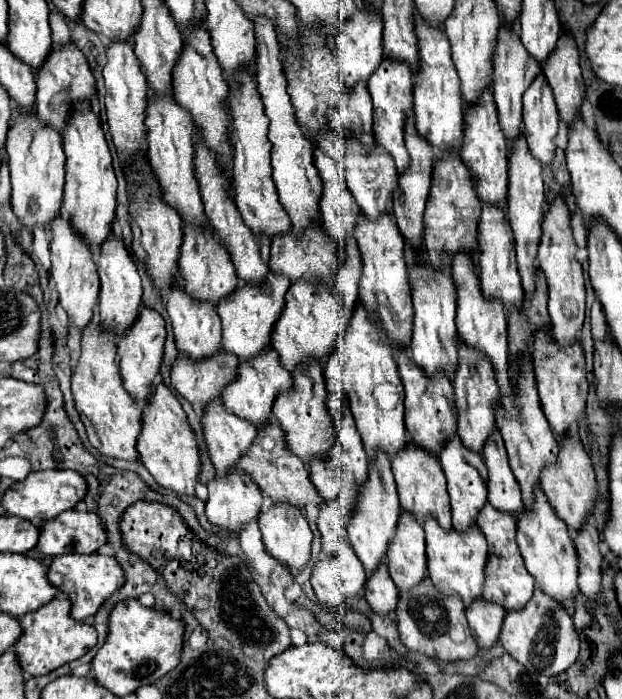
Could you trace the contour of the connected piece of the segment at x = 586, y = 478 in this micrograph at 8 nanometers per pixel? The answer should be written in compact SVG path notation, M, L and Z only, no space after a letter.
M566 433L560 439L556 437L556 441L558 441L558 455L550 465L546 465L546 469L542 469L540 485L550 505L556 509L558 517L566 521L572 533L576 533L596 503L596 479L594 479L590 457L584 451L584 445L576 435Z

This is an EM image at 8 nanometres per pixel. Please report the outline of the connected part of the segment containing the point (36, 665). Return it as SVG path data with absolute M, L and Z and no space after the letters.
M60 593L54 601L44 605L44 609L28 613L20 619L20 625L24 625L24 633L16 641L14 649L16 649L18 661L24 671L28 671L34 677L48 675L50 671L54 671L74 659L80 659L98 643L96 629L92 625L76 621L70 615L70 609L72 609L70 599L66 595L62 597L62 593Z

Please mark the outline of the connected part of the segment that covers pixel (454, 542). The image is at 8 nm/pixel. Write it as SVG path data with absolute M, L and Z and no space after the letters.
M436 517L424 519L424 531L426 531L426 561L428 561L428 575L434 585L438 585L438 591L444 595L458 593L464 601L464 605L470 605L476 597L482 595L484 585L484 567L486 567L486 539L482 537L482 531L476 525L470 525L464 533L456 529L442 529Z

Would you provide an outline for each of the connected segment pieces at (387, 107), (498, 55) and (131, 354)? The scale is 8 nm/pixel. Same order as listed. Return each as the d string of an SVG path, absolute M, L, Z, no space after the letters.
M384 57L376 73L368 79L368 91L374 103L374 139L394 157L398 173L404 173L408 167L408 153L404 147L404 125L406 117L412 113L412 71L402 61L390 61Z
M500 25L498 37L496 37L496 49L494 49L494 71L492 71L492 89L494 89L494 101L500 115L502 131L508 139L508 145L512 139L516 139L522 131L522 95L528 89L528 85L534 81L534 77L540 73L538 61L534 61L522 41L520 35L510 25Z
M140 305L138 319L132 327L128 327L122 337L118 337L118 357L120 357L120 373L124 379L126 389L136 401L146 401L154 387L154 377L160 371L160 361L164 353L164 339L166 339L166 321L154 309Z

